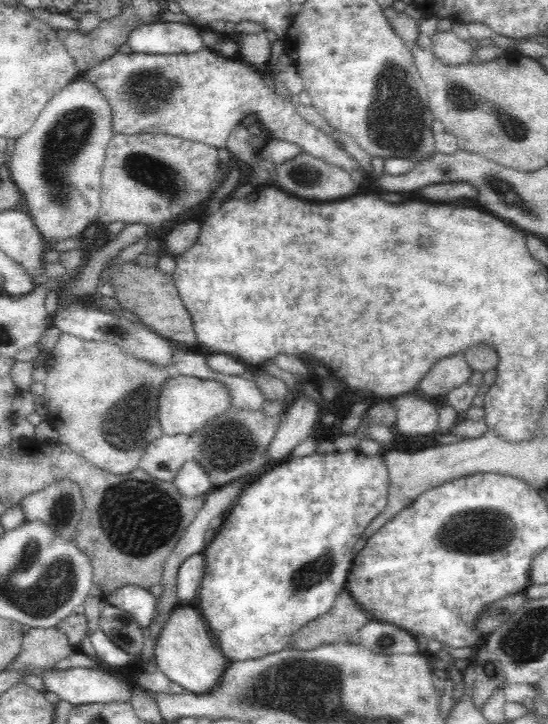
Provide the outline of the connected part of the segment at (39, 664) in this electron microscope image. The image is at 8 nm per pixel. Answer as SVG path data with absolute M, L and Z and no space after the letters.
M56 626L50 628L26 628L20 652L9 662L7 670L53 667L58 661L74 653L74 645Z

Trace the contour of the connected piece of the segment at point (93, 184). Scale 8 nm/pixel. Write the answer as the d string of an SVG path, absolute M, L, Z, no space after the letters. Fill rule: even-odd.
M77 75L70 84L55 94L38 114L38 118L28 132L16 139L10 160L11 180L21 190L26 201L26 212L32 218L36 229L41 232L47 249L71 237L83 236L83 231L98 223L97 214L101 208L100 172L105 160L105 150L114 136L112 111L102 93L85 75Z

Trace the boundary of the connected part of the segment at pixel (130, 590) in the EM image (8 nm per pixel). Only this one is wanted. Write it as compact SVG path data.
M129 584L114 589L110 596L106 596L106 602L129 612L144 628L152 622L157 597L145 588Z

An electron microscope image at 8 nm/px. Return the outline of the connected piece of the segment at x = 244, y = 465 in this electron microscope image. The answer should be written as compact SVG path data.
M262 407L258 410L230 408L189 436L188 456L208 473L214 489L244 477L252 480L274 464L267 456L267 448L275 437L282 415L283 412L270 417L263 413Z

